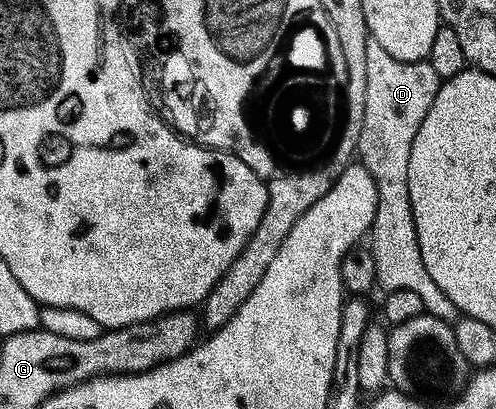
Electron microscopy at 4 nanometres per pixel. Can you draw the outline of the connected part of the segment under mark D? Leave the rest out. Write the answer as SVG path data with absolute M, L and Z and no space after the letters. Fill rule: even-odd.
M376 40L366 42L366 114L362 118L362 134L358 138L356 150L359 163L370 170L374 184L378 186L378 206L370 229L370 247L374 254L376 269L378 269L377 285L381 289L384 287L385 293L394 290L414 290L414 294L422 297L422 306L427 315L452 322L458 316L454 302L450 302L450 298L442 294L442 289L435 284L434 278L430 278L426 270L426 262L422 262L422 250L418 246L418 234L410 206L410 182L408 181L410 144L414 142L414 134L418 134L418 126L422 126L422 118L426 118L426 110L430 110L441 83L440 75L436 73L434 66L430 66L424 60L398 61Z

